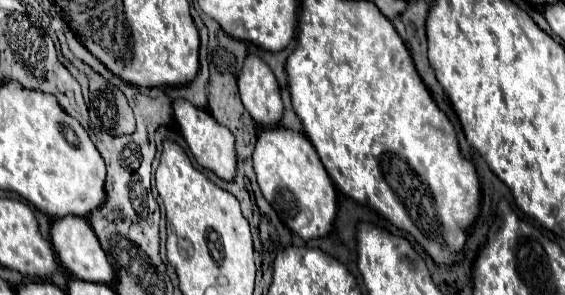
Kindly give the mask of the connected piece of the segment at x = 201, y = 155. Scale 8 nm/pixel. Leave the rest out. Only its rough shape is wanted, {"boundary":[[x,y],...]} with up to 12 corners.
{"boundary":[[180,99],[174,117],[196,163],[236,175],[234,135]]}

